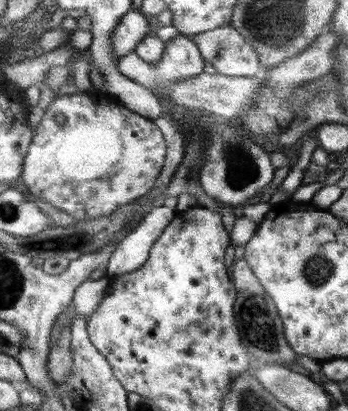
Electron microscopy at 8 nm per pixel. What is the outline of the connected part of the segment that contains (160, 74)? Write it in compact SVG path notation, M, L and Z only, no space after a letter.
M178 35L171 41L165 42L165 52L163 52L159 64L147 64L135 52L131 52L123 57L119 57L118 70L125 77L142 85L145 89L149 89L155 94L163 95L168 90L167 87L171 87L173 83L204 73L204 67L205 62L196 44L190 38Z

